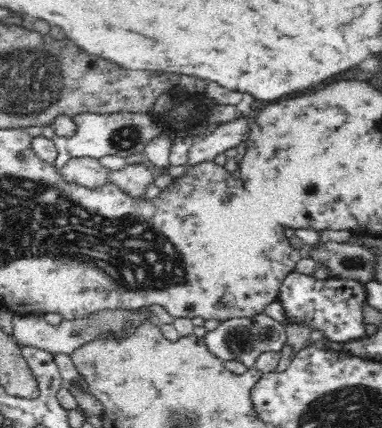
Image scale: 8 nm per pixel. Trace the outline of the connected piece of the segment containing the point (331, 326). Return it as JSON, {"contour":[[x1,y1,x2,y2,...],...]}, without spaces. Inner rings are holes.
{"contour":[[291,272,283,279,279,293,287,323,304,322,312,329,323,331,328,340,337,342,355,340,366,333,361,309,363,285,359,281,337,277,322,280]]}

